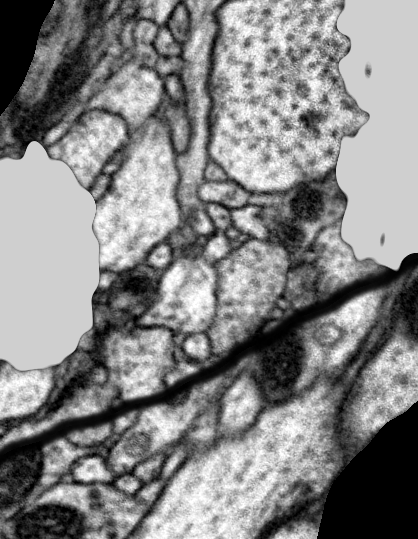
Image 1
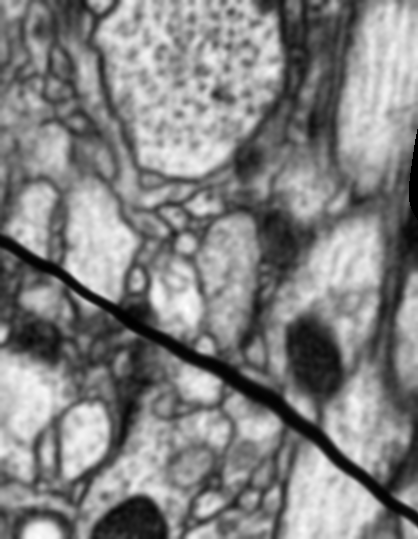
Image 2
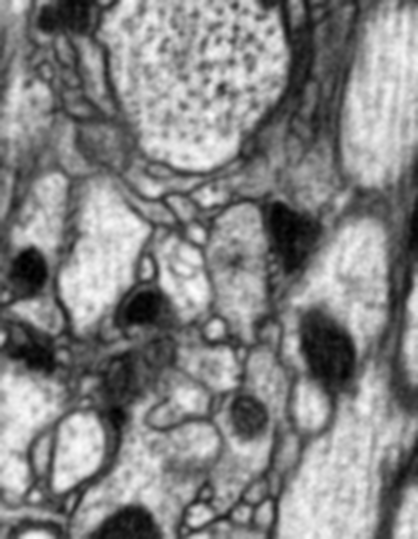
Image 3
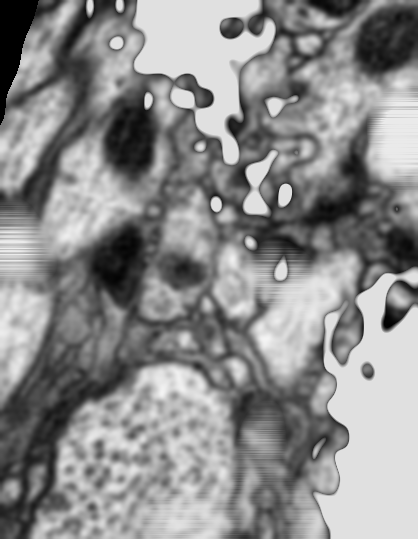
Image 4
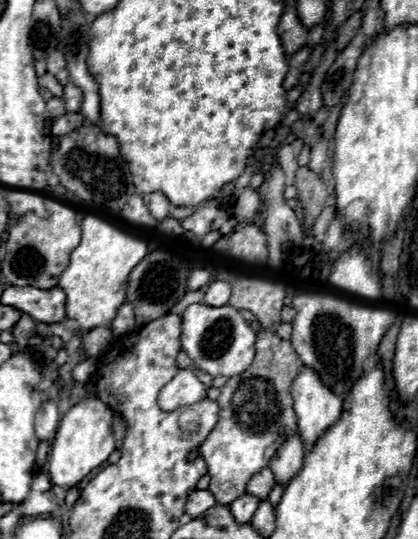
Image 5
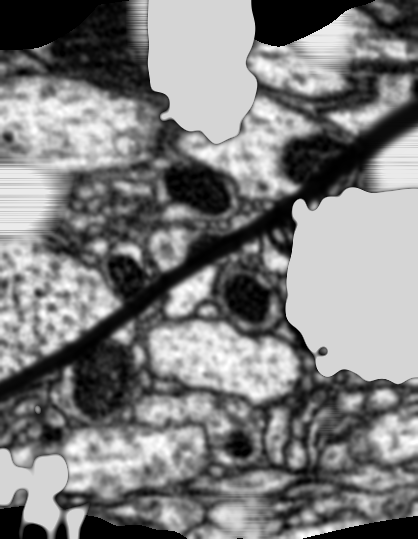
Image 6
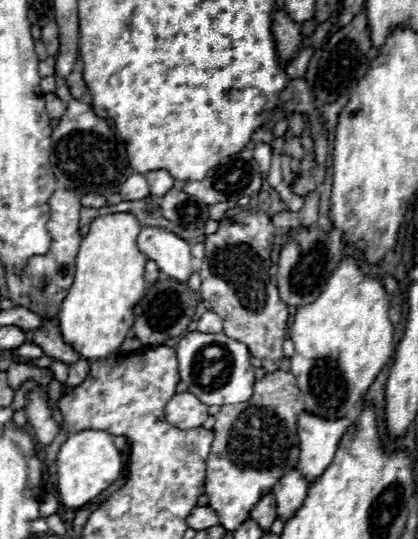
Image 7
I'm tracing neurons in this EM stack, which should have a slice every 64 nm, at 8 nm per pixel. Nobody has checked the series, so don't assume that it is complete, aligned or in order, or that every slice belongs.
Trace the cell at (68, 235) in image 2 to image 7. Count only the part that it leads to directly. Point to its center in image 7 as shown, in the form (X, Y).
(97, 315)

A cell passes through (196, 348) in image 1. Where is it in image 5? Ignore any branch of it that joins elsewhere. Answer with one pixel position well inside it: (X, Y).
(218, 294)

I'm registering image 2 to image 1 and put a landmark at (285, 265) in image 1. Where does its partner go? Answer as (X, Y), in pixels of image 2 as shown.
(253, 228)

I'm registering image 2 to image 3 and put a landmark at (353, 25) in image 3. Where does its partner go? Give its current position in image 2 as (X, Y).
(350, 29)

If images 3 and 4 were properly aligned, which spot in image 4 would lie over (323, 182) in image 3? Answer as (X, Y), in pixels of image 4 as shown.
(71, 311)

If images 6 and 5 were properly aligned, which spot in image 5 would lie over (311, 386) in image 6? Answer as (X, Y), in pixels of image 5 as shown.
(71, 340)

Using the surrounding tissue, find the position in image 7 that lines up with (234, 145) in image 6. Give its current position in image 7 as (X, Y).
(346, 301)

